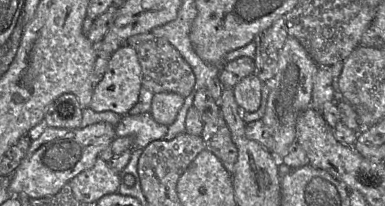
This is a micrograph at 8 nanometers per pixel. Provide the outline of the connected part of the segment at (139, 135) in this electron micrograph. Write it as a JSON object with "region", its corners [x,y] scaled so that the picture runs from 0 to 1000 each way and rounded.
{"region":[[[390,544],[319,558],[299,612],[304,665],[335,660],[345,680],[343,728],[371,728],[387,694],[426,670],[436,617],[408,597]]]}

